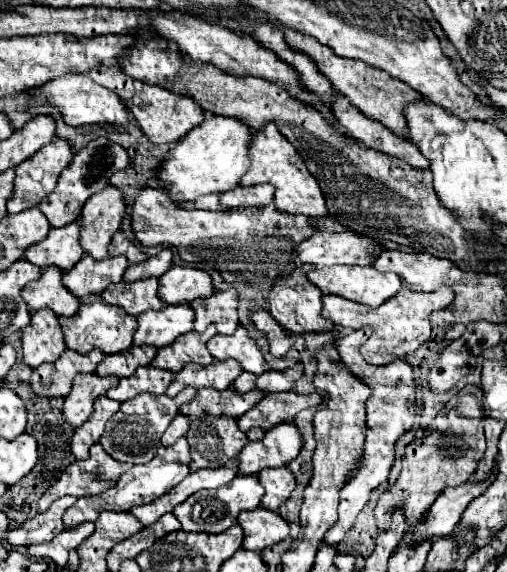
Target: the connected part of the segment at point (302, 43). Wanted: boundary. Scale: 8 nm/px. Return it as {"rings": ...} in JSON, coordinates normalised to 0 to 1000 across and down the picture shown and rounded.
{"rings":[[[560,47],[560,61],[564,61],[564,72],[572,75],[572,82],[611,96],[623,107],[631,128],[651,138],[659,156],[667,163],[682,166],[690,173],[690,180],[698,187],[706,187],[726,208],[738,208],[738,212],[753,215],[757,222],[765,222],[777,236],[805,243],[805,219],[801,219],[801,205],[797,205],[797,187],[817,180],[817,177],[832,177],[836,173],[824,159],[813,159],[801,145],[769,135],[765,128],[757,128],[750,121],[738,121],[738,117],[722,114],[718,107],[679,103],[679,100],[659,96],[655,86],[623,75],[623,68],[607,65],[607,61],[592,61],[592,58],[584,58],[576,51],[564,51],[564,47]]]}

